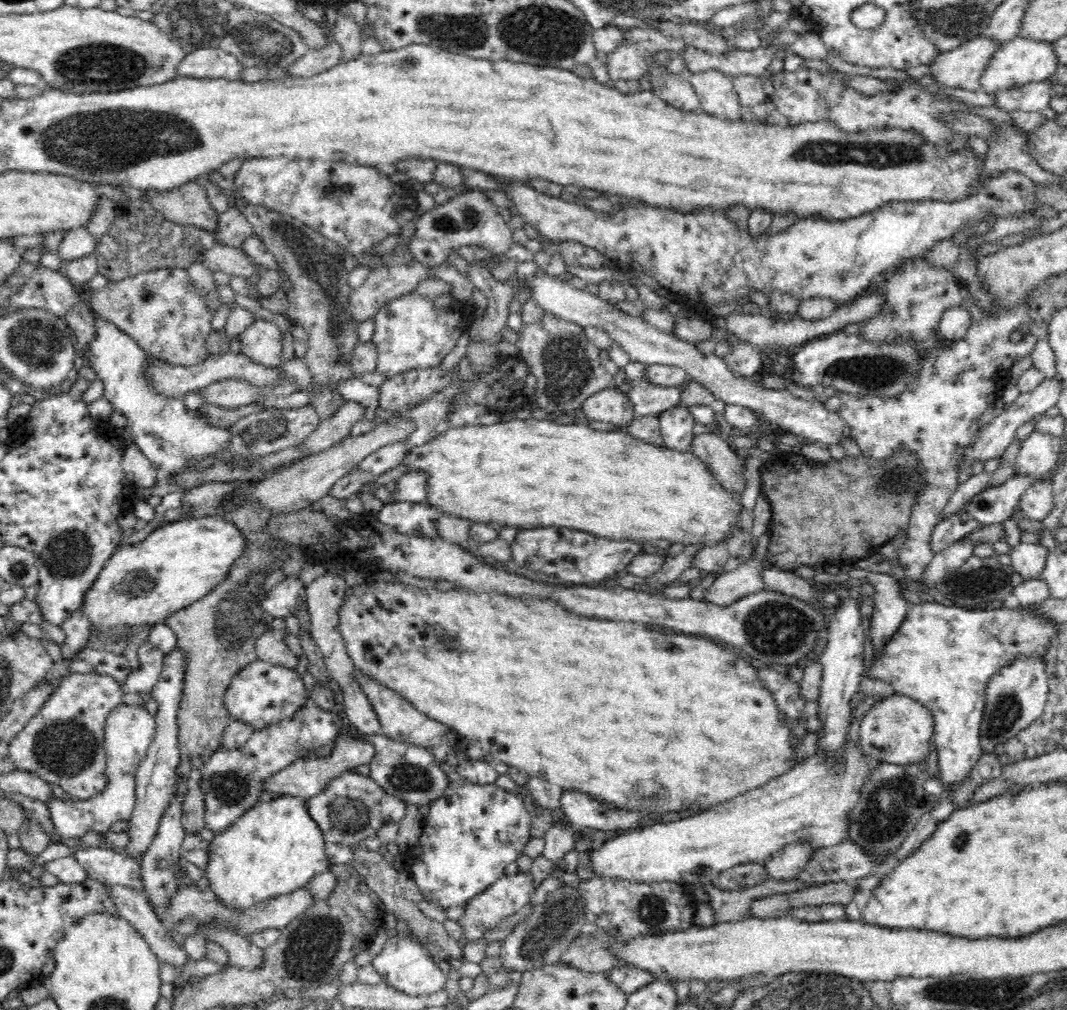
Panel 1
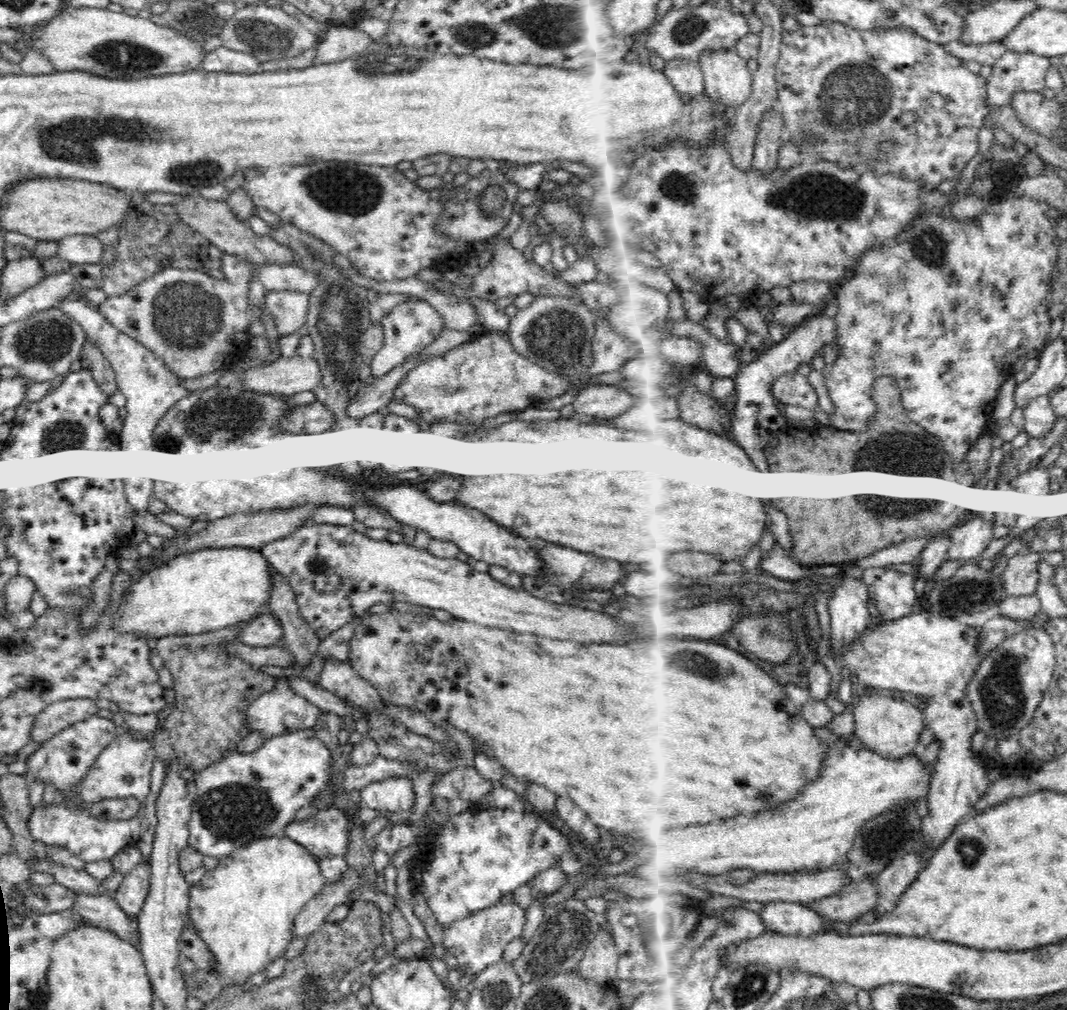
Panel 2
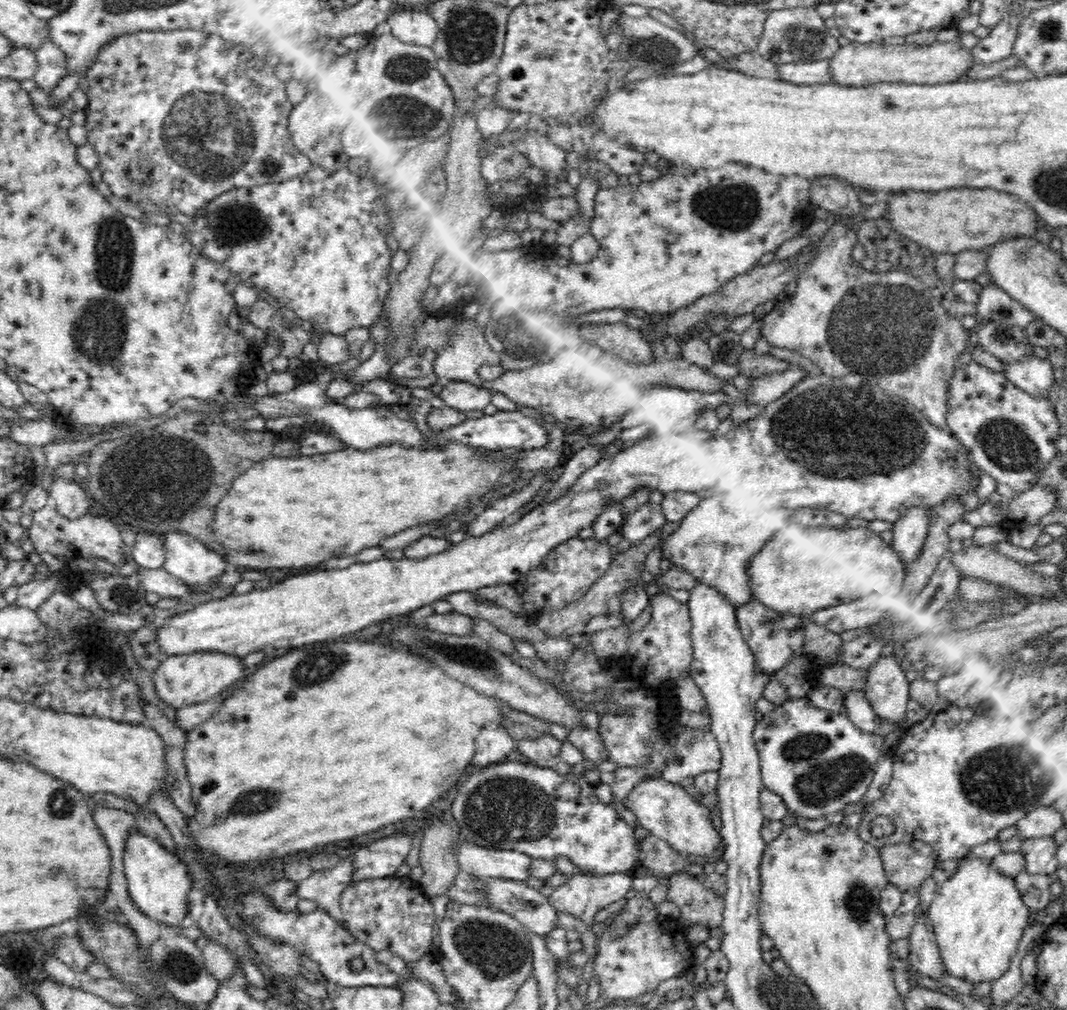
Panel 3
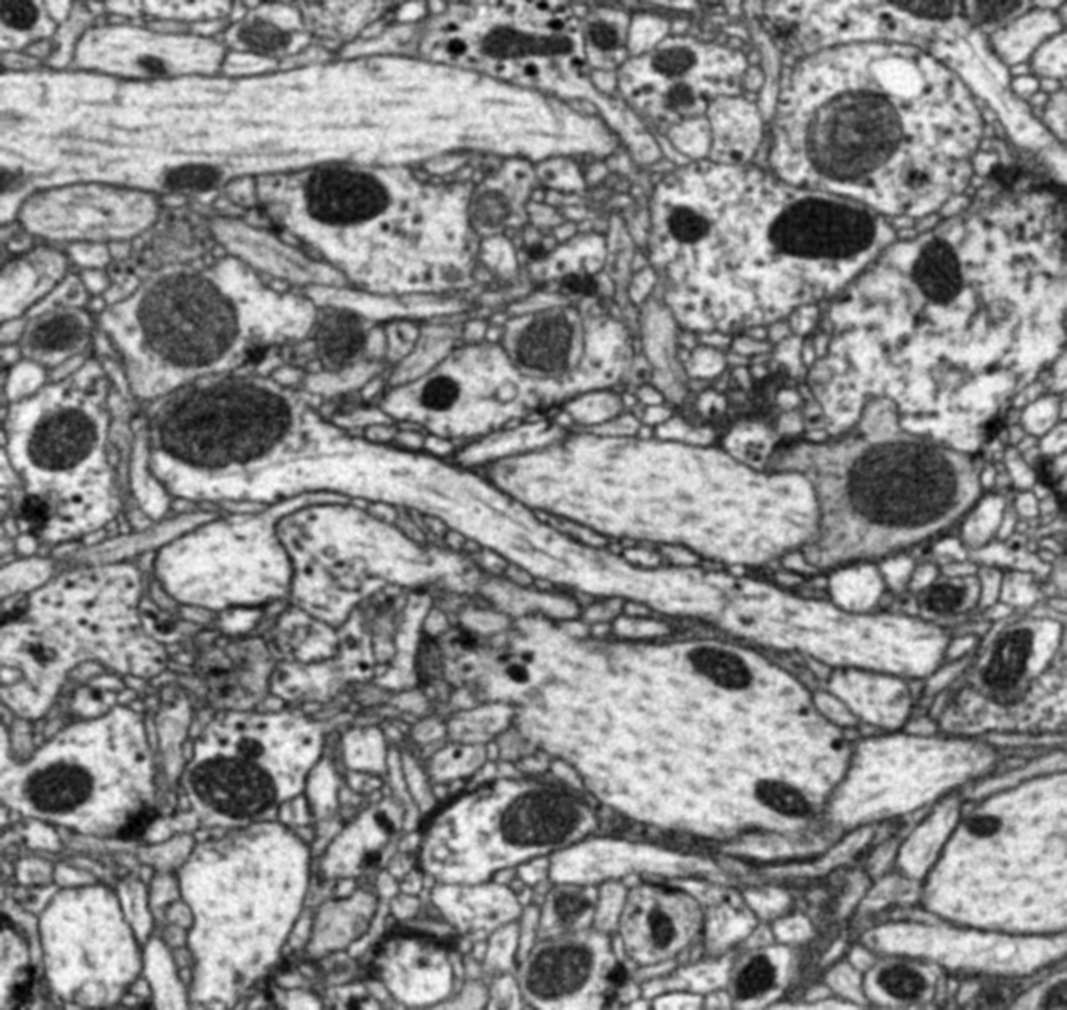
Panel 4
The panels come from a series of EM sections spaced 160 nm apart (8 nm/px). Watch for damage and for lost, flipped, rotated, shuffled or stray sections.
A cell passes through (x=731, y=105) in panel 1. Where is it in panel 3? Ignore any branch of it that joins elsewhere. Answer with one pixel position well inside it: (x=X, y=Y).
(x=315, y=126)

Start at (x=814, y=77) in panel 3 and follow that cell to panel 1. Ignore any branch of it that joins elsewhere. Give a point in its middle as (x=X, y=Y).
(x=209, y=63)

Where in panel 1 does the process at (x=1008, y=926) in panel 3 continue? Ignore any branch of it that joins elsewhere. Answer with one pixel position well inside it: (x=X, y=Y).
(x=106, y=980)

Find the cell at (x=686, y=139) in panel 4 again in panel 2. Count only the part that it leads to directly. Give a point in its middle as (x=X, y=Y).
(x=687, y=76)

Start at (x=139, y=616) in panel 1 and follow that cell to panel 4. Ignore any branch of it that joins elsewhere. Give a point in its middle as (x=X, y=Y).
(x=237, y=561)

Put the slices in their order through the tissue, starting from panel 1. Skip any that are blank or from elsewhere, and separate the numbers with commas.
1, 2, 4, 3

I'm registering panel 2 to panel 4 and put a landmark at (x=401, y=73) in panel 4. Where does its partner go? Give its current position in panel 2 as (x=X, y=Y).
(x=402, y=71)

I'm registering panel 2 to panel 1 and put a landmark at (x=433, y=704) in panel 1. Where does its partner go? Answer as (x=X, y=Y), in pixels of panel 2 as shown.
(x=434, y=723)

